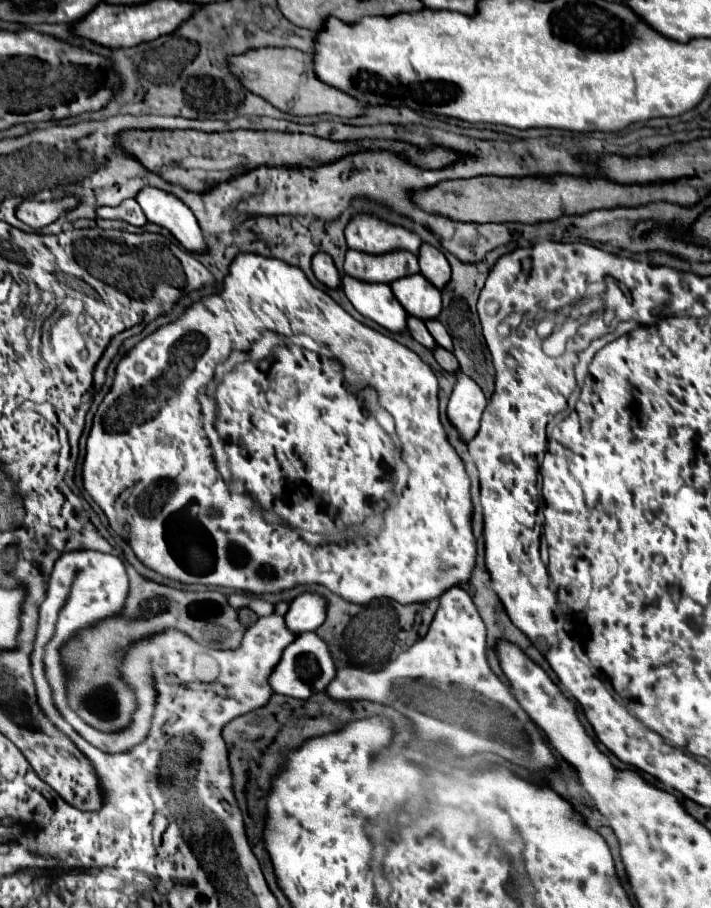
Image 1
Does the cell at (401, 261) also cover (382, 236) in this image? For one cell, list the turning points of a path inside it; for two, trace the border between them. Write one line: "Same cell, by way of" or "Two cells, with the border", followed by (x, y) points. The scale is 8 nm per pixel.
Two cells, with the border (349, 249), (379, 255), (392, 252), (392, 250), (404, 249), (417, 255)

